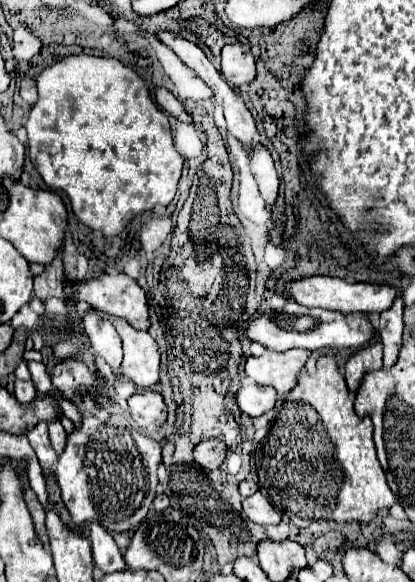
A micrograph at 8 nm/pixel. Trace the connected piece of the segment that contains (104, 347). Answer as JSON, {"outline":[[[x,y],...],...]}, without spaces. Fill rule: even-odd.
{"outline":[[[96,314],[84,318],[84,330],[90,338],[92,350],[100,356],[112,370],[118,370],[122,364],[122,344],[110,320],[102,320]]]}

